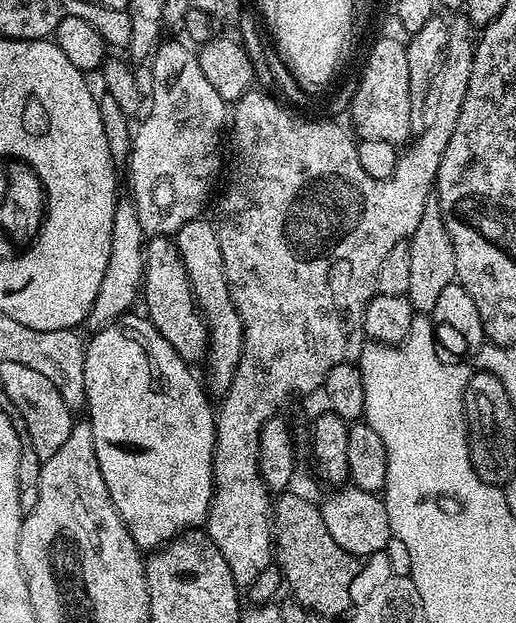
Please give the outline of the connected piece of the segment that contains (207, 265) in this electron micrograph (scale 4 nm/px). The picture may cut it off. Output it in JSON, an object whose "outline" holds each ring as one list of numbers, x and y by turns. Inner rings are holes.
{"outline":[[197,218,186,222,186,226,176,232,174,243,184,263,186,278,196,299,196,307,200,309,204,324,208,328,206,388,213,397,222,398,230,390,230,382,234,382,234,370,238,370,238,362,242,358,244,327,234,306,234,298,230,298,226,270,222,266,222,246,218,246,215,223,211,219,204,219]]}

